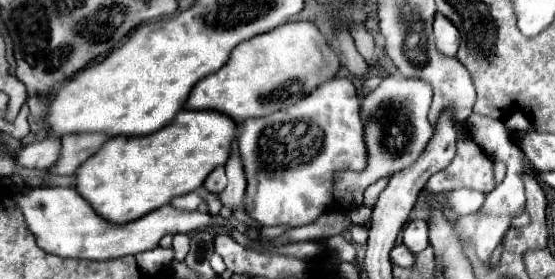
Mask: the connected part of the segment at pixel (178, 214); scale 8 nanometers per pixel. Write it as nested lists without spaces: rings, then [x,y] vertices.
[[[47,187],[47,189],[21,189],[17,193],[17,205],[21,207],[29,229],[37,237],[37,245],[47,253],[77,259],[115,259],[123,255],[137,255],[141,251],[155,249],[163,235],[171,233],[193,233],[205,229],[211,221],[209,213],[183,211],[171,205],[159,207],[147,213],[143,219],[135,219],[123,225],[105,221],[73,187]]]

